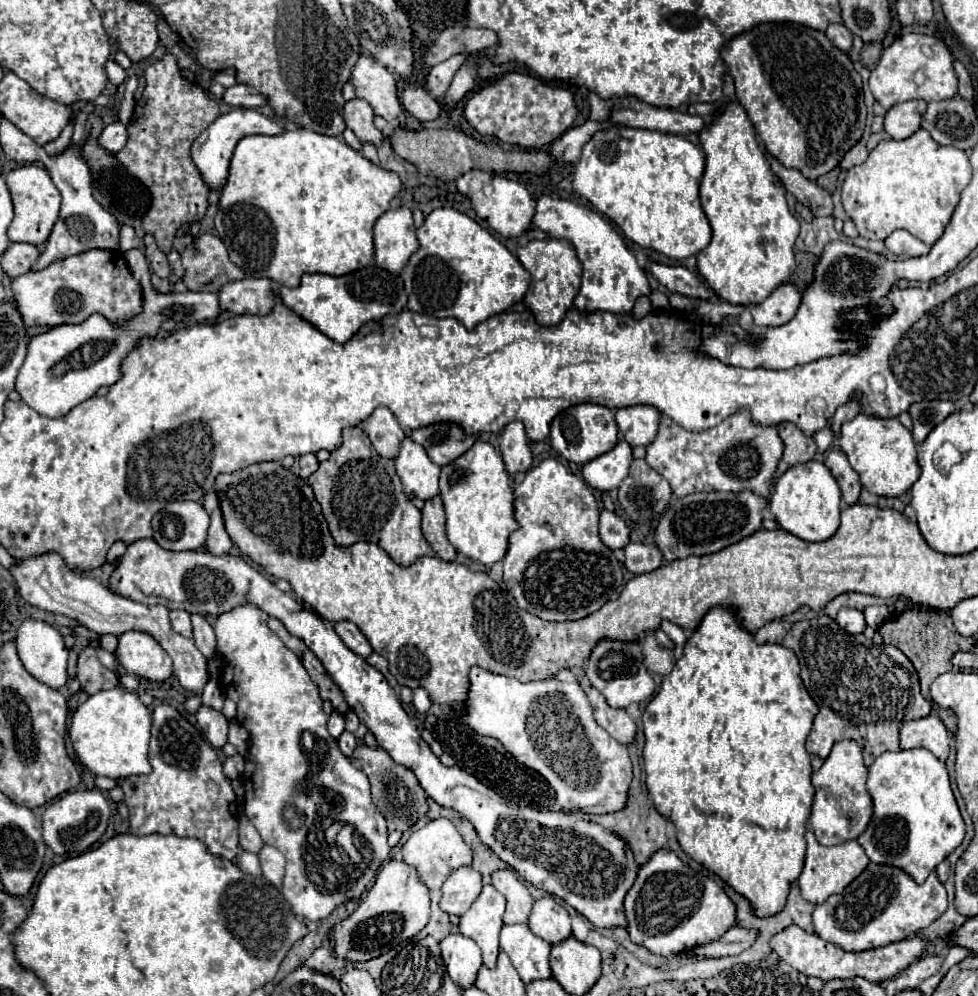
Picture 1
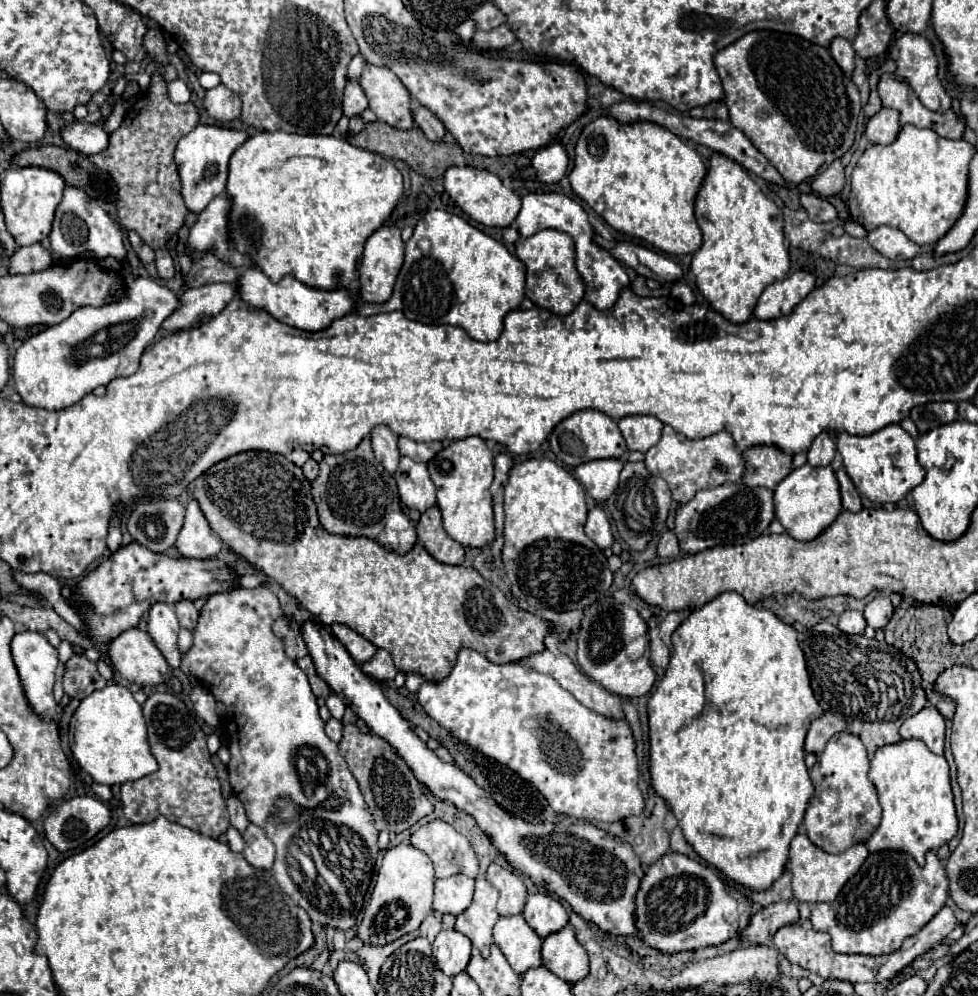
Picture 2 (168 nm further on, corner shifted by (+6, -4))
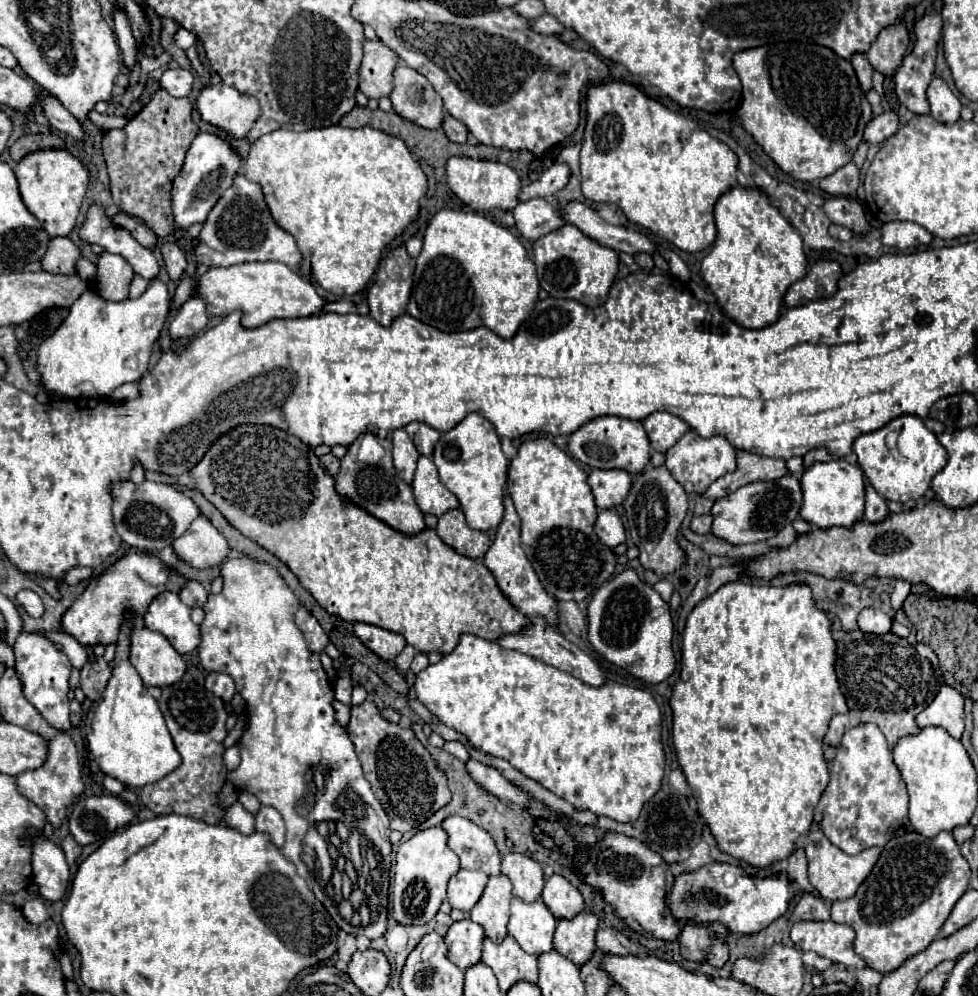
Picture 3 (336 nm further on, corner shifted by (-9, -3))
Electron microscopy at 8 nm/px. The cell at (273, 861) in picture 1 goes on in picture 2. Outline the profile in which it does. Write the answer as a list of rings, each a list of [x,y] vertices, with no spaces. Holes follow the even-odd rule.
[[[249,825],[247,831],[243,833],[243,839],[245,839],[245,851],[243,851],[245,861],[249,861],[249,865],[257,869],[269,871],[275,861],[275,847],[265,837],[265,833],[257,825]]]

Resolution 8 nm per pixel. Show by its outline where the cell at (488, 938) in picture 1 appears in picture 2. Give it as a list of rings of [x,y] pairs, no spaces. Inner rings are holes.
[[[483,877],[475,881],[475,897],[467,911],[457,917],[455,929],[469,937],[473,947],[481,953],[481,957],[489,957],[489,947],[493,945],[493,925],[497,923],[497,889],[493,889]]]

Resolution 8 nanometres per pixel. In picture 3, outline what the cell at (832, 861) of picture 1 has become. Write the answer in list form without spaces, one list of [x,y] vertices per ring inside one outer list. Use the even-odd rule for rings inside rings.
[[[814,828],[808,832],[806,836],[806,856],[808,856],[808,878],[812,882],[812,886],[820,892],[820,896],[824,900],[846,900],[852,898],[858,890],[858,886],[866,880],[866,876],[872,872],[872,866],[876,864],[878,856],[880,856],[878,846],[866,848],[864,852],[850,856],[846,852],[842,852],[838,846],[830,844],[830,840],[822,834],[820,828]]]

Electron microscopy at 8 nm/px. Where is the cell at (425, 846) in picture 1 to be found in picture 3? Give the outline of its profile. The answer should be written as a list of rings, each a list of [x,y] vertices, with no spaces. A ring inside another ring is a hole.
[[[450,816],[442,826],[450,836],[450,848],[460,856],[462,868],[482,870],[488,876],[500,874],[500,852],[484,828],[462,816]]]

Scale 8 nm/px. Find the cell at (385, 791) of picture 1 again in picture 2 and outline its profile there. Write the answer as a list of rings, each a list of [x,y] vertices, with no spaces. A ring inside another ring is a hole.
[[[355,725],[343,727],[343,739],[339,743],[339,753],[349,765],[349,771],[359,783],[359,789],[373,813],[375,825],[379,831],[401,833],[415,825],[419,819],[427,817],[433,811],[433,805],[427,801],[423,787],[415,779],[413,771],[405,765],[405,761],[393,751],[393,747],[373,733],[359,733]]]

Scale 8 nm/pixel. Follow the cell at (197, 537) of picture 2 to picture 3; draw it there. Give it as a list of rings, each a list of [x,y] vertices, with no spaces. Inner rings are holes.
[[[198,516],[190,528],[172,542],[180,560],[194,568],[210,568],[222,564],[230,552],[226,538],[210,524],[206,516]]]

